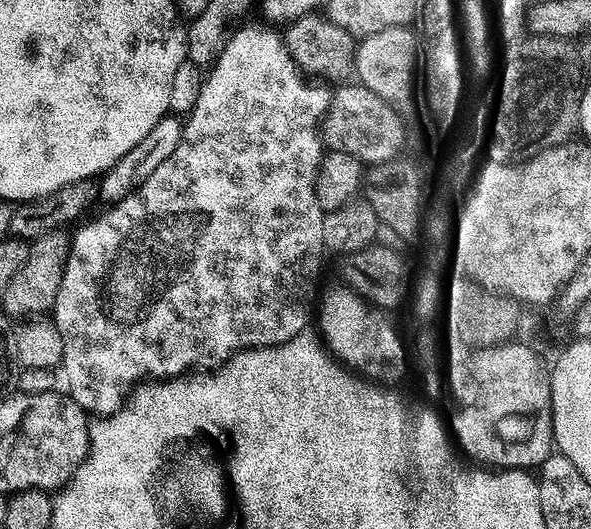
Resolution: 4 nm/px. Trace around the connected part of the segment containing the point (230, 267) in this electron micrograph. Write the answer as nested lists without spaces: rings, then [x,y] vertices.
[[[263,23],[246,24],[235,32],[233,29],[225,37],[213,64],[205,69],[206,77],[194,96],[190,117],[185,117],[182,137],[176,150],[172,150],[172,154],[168,154],[168,158],[164,158],[164,162],[160,162],[160,166],[156,166],[156,170],[152,170],[152,174],[144,178],[140,187],[115,199],[111,203],[114,205],[107,212],[100,213],[95,220],[90,220],[87,224],[79,223],[73,229],[74,237],[69,237],[66,263],[62,265],[60,286],[56,290],[52,309],[52,323],[56,330],[60,330],[60,342],[64,342],[60,372],[66,375],[65,391],[91,417],[101,418],[119,412],[127,396],[143,382],[161,382],[175,376],[185,376],[195,370],[213,370],[228,363],[237,352],[243,352],[245,348],[267,348],[303,335],[307,331],[306,323],[309,320],[311,323],[312,301],[315,299],[314,283],[317,282],[318,271],[322,268],[322,252],[324,253],[324,210],[316,198],[314,183],[318,163],[324,155],[320,125],[332,94],[328,88],[326,90],[318,85],[321,83],[304,75],[286,48],[285,39],[279,33],[277,36],[269,28],[269,23]]]

